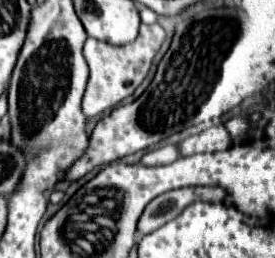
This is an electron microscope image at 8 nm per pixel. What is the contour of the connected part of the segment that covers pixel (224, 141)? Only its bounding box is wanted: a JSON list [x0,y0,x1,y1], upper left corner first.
[177,124,231,157]

